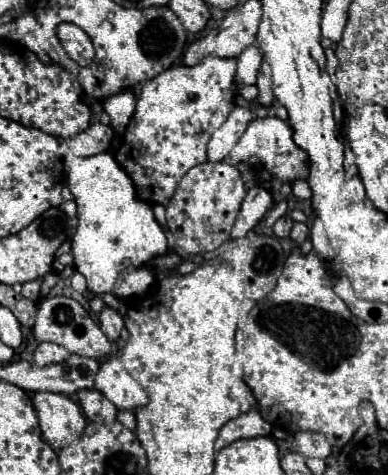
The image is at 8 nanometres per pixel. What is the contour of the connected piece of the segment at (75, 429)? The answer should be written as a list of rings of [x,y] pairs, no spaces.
[[[37,392],[33,396],[33,406],[43,438],[53,448],[77,442],[87,424],[81,408],[65,394]]]

